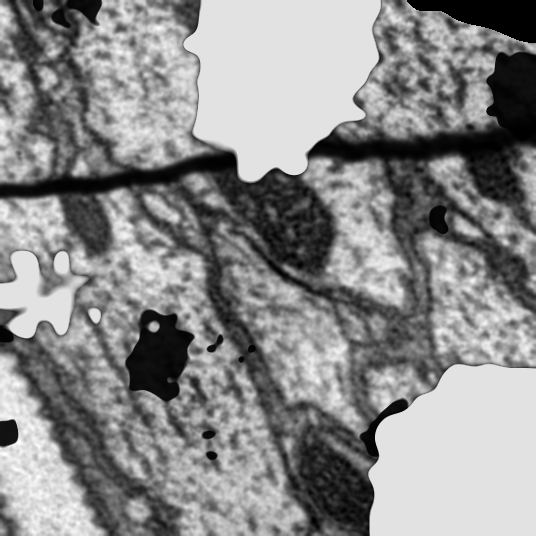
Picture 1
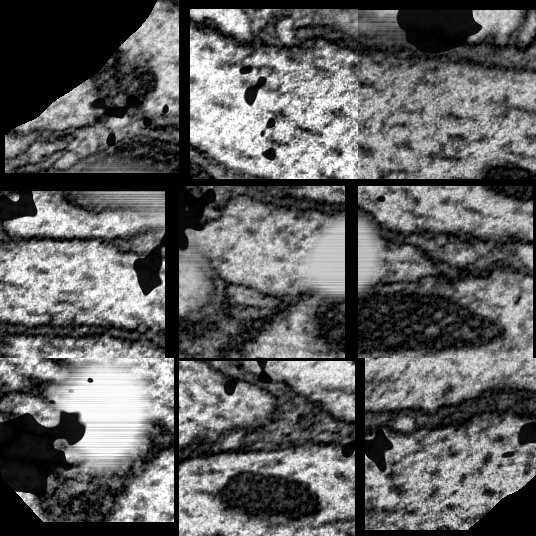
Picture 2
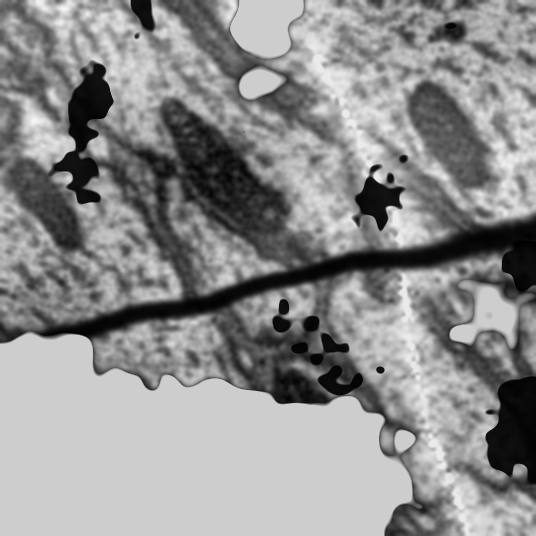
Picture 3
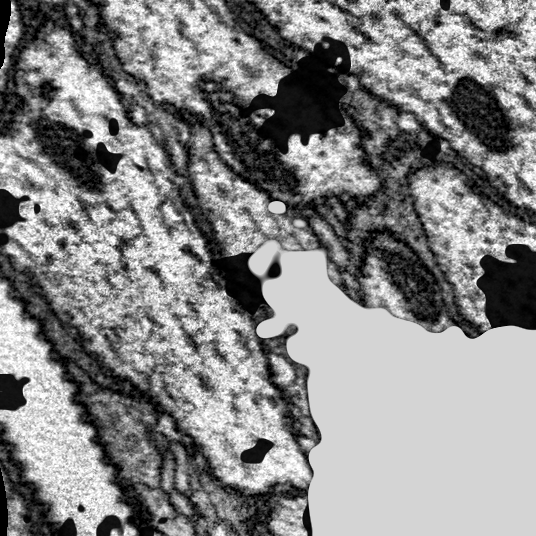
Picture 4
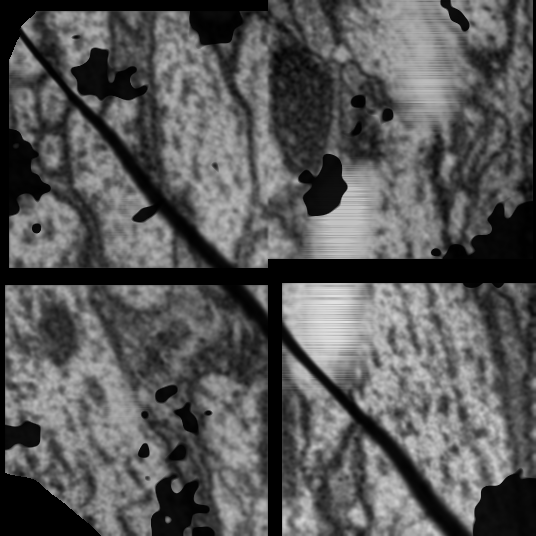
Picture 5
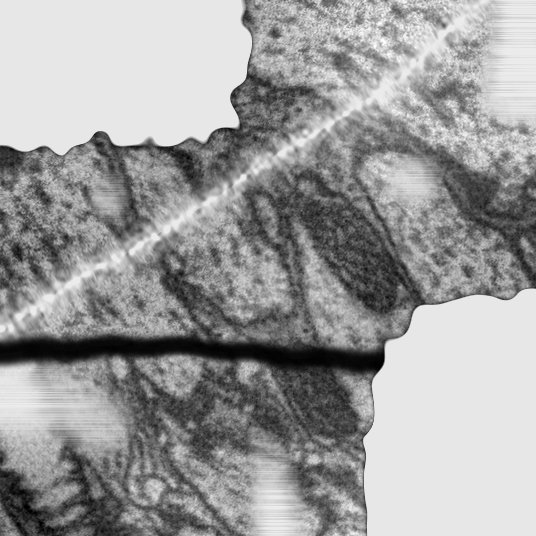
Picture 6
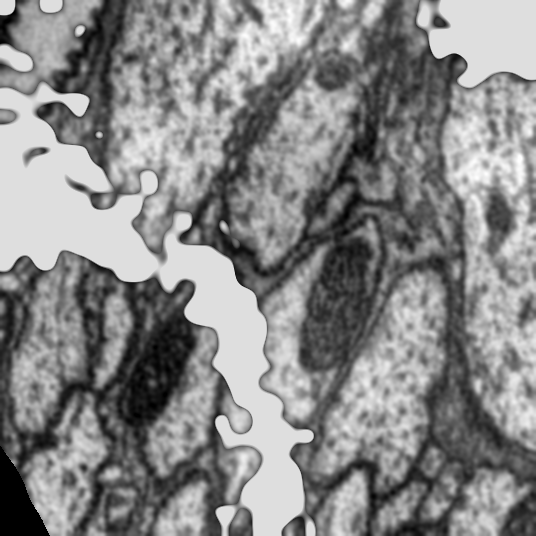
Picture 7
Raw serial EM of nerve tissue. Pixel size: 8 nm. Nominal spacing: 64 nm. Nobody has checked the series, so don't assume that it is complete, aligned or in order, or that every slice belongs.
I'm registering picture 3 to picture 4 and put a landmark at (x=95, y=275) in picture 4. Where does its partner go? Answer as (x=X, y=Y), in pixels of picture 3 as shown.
(x=64, y=311)

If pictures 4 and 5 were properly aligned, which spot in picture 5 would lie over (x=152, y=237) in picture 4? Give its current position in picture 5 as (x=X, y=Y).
(x=387, y=399)

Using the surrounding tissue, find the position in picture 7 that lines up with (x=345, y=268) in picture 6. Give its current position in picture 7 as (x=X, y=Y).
(x=314, y=322)

